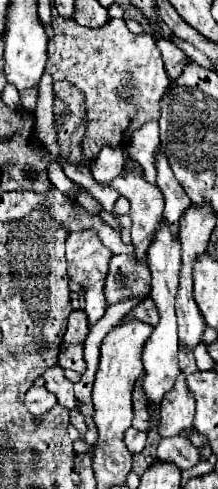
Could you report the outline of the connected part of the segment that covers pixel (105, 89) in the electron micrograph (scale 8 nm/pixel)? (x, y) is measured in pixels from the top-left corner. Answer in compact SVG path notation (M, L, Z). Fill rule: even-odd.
M59 18L59 24L51 26L55 36L47 46L49 60L45 72L51 74L53 82L71 82L85 96L87 136L81 140L83 156L95 160L105 146L125 148L141 124L159 118L159 102L171 84L155 40L145 34L129 32L123 20L109 20L101 28L85 28Z

